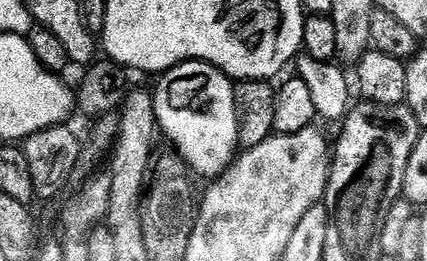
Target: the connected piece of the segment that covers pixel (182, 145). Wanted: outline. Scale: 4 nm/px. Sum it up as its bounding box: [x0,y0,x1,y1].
[154,61,240,177]

